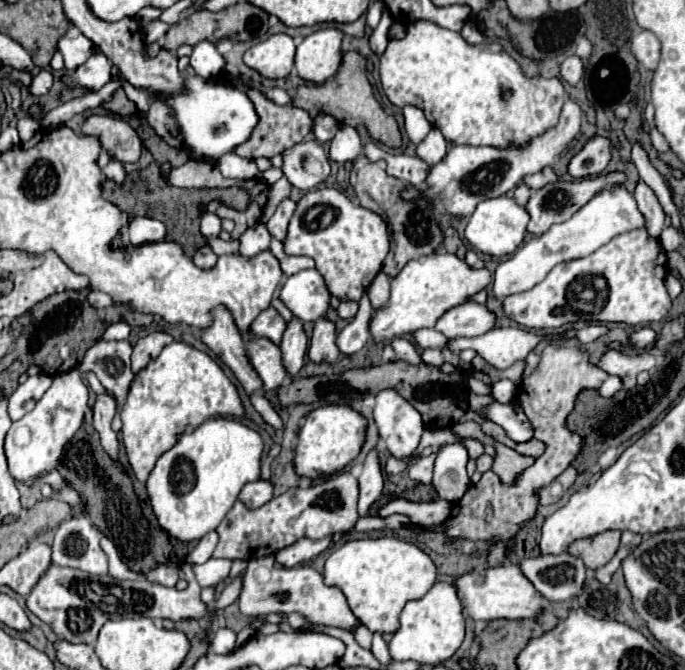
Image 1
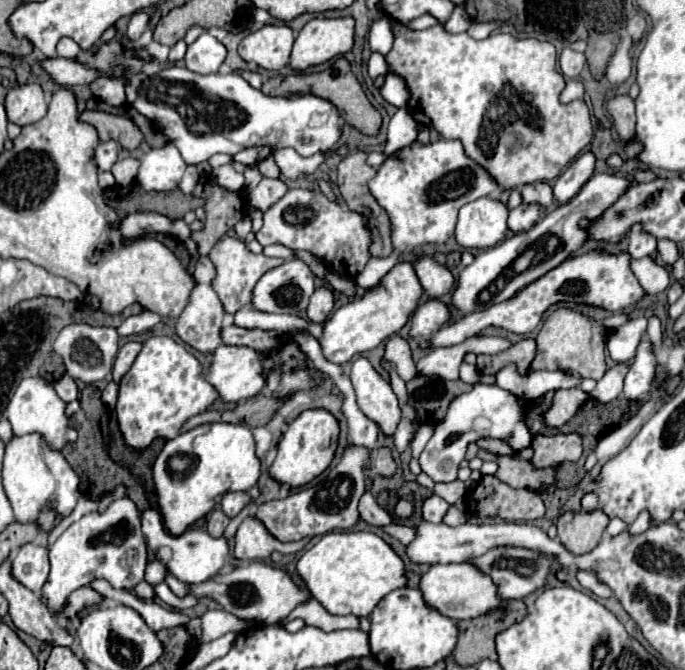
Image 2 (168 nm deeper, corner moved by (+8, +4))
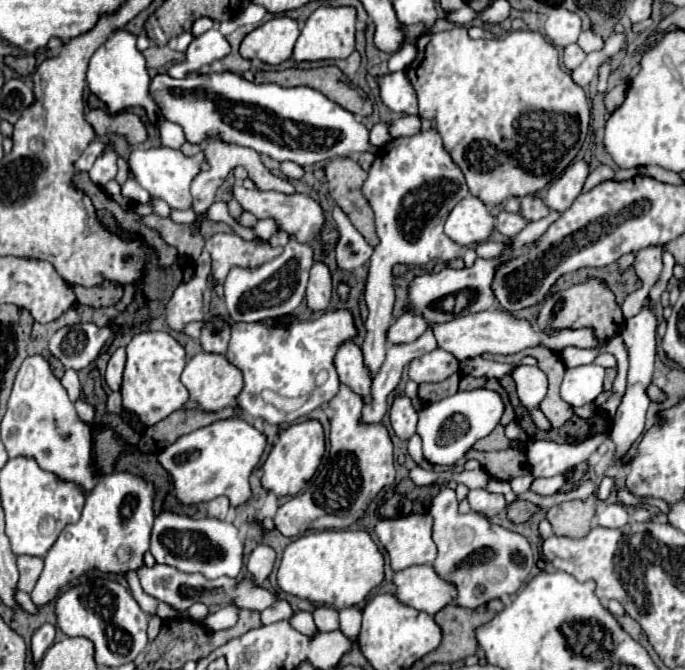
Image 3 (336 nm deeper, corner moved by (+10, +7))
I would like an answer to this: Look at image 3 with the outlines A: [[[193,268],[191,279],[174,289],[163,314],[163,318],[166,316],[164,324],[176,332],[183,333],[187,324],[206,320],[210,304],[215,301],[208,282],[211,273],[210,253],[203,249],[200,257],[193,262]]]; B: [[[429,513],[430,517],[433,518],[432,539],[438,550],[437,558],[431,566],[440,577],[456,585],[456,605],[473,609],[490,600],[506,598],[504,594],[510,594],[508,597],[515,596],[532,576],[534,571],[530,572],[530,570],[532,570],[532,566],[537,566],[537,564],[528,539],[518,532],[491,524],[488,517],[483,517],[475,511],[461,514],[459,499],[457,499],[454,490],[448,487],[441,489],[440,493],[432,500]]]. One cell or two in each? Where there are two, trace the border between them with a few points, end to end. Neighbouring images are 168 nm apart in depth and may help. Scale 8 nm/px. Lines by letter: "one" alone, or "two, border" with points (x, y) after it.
A: one
B: one

